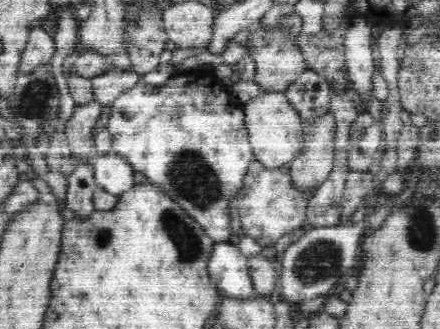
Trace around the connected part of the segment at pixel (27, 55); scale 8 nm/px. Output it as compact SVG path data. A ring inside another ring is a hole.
M41 26L31 29L26 42L19 64L19 71L23 74L31 73L37 66L50 63L53 52L56 50L54 38Z

